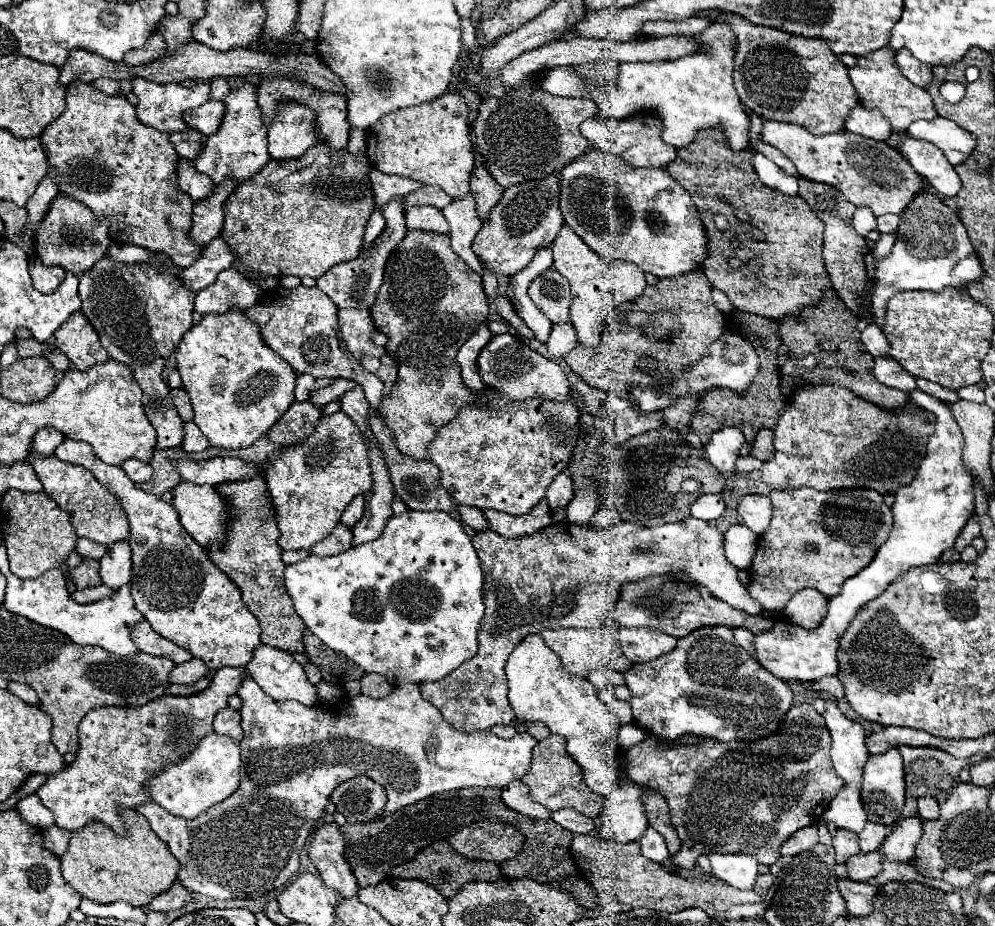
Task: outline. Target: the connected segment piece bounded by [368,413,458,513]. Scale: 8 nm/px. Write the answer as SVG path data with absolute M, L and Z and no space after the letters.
M370 415L368 419L372 431L376 433L376 439L380 441L380 447L382 447L382 453L386 457L386 463L388 463L388 469L390 469L390 475L392 475L392 483L394 483L394 489L396 489L396 495L414 511L446 511L446 513L452 513L458 509L458 505L454 503L454 497L442 487L440 483L440 469L424 459L424 461L416 461L412 457L404 457L398 453L398 449L394 447L394 441L392 441L392 433L390 429L382 423L382 419L378 419L378 415Z

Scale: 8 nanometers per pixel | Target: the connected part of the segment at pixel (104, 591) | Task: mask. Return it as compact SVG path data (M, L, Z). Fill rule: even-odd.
M98 585L98 587L88 587L88 589L80 589L76 593L72 593L72 599L76 603L82 603L82 605L88 605L88 603L94 603L94 601L100 601L104 597L112 597L116 591L106 587L106 585Z

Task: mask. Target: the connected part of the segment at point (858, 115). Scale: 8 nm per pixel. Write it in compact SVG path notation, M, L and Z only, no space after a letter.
M856 105L852 109L852 113L848 115L846 129L856 133L856 135L870 137L870 139L876 139L876 141L884 141L892 133L890 123L886 123L886 119L878 111L866 109L862 105Z

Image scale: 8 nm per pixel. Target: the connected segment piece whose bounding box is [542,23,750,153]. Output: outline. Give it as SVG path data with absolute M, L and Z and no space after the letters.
M710 25L706 31L698 33L698 37L688 37L688 39L696 39L698 49L688 53L686 57L674 59L674 61L656 61L656 63L622 63L620 65L620 73L618 73L618 83L608 89L608 87L600 87L600 85L586 85L580 77L578 71L574 67L554 67L546 73L544 77L544 91L558 95L558 97L588 97L596 103L598 107L598 115L602 115L604 119L624 119L630 117L638 111L652 111L656 115L662 117L662 125L664 125L664 133L662 139L674 147L686 147L694 135L700 129L720 129L726 145L736 151L748 151L750 149L750 119L748 113L744 111L734 83L732 83L732 59L734 59L734 47L738 43L736 33L728 27L728 25Z

